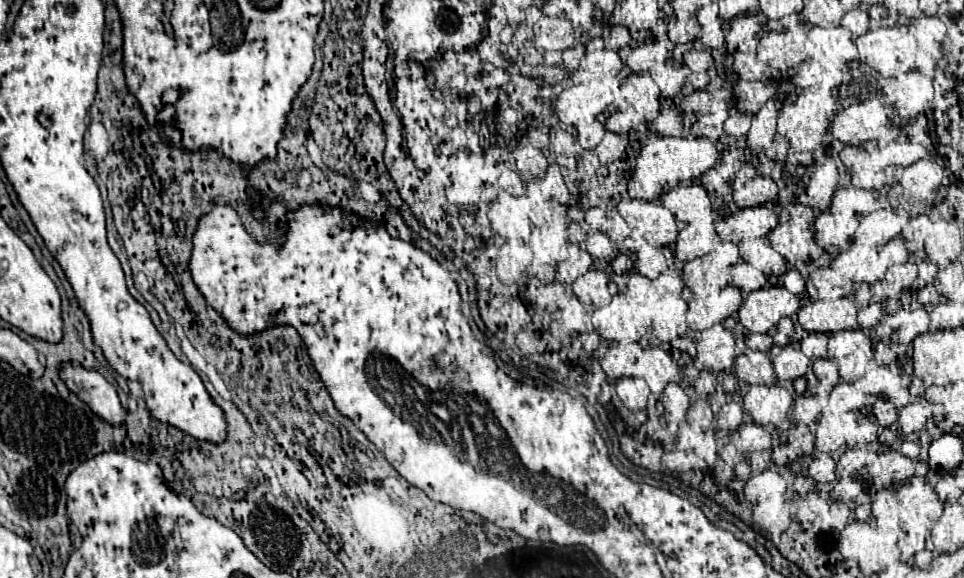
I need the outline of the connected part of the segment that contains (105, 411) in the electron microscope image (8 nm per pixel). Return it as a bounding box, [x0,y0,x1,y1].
[59,361,125,425]

